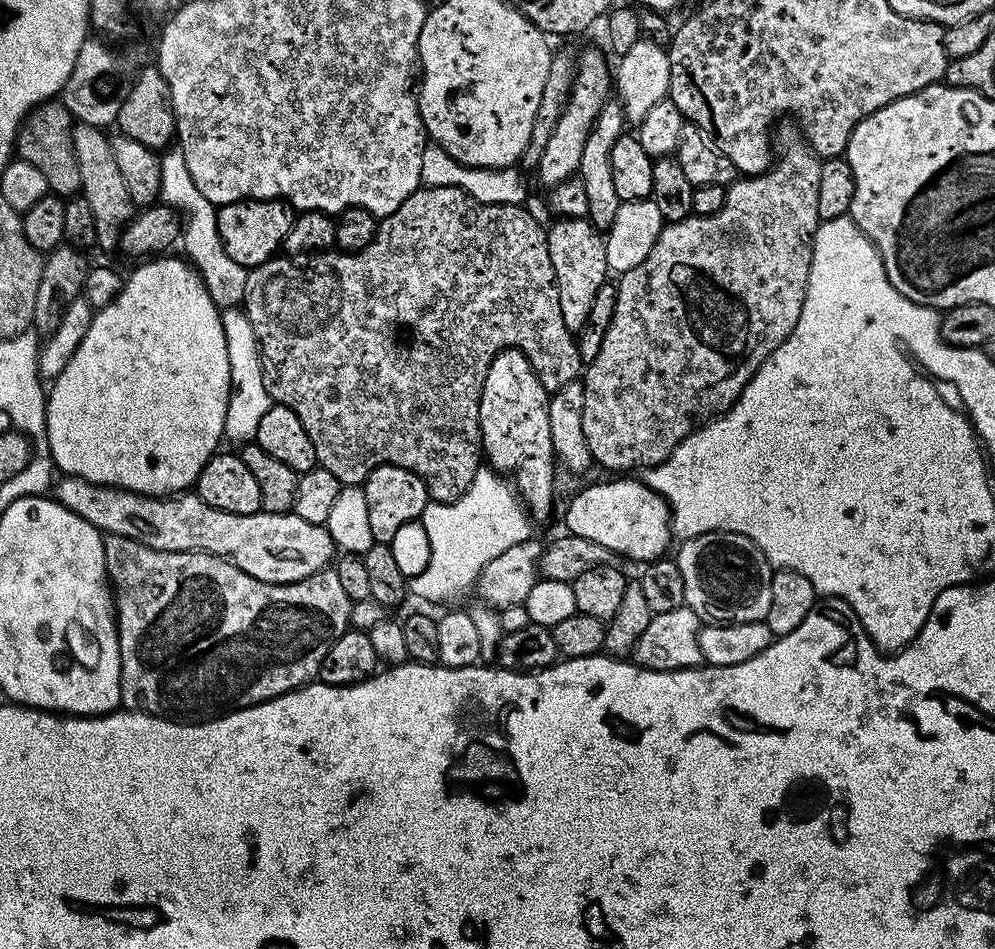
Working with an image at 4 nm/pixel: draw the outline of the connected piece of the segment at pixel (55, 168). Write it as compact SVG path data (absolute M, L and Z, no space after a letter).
M53 98L33 108L16 132L15 155L30 162L42 173L48 183L49 193L71 198L80 192L82 174L78 170L78 154L74 154L72 130L74 121L70 110L59 99Z

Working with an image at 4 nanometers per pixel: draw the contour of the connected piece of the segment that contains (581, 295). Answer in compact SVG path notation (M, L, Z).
M560 218L555 222L557 224L553 228L547 229L547 234L550 262L554 266L558 286L558 307L562 309L562 322L566 322L573 334L579 334L586 318L590 316L590 306L594 306L598 290L602 290L602 286L610 280L604 236L587 218Z

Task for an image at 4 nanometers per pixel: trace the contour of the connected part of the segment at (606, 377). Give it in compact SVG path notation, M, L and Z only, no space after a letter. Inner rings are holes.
M803 143L792 144L784 153L779 153L774 166L760 176L744 176L728 185L724 193L724 205L709 216L695 214L686 217L682 222L665 223L658 234L658 242L646 254L646 258L634 270L626 270L619 277L616 289L618 302L614 306L614 318L610 318L610 326L606 330L606 338L602 338L602 346L598 349L598 358L583 369L584 405L582 406L582 434L586 434L586 446L590 450L593 461L597 465L609 468L612 474L632 474L635 468L647 470L666 462L670 454L688 435L708 421L724 415L735 404L742 390L754 378L754 374L786 342L786 338L798 326L798 318L802 314L802 306L806 298L806 290L810 282L810 266L812 265L812 247L816 241L816 232L822 223L818 214L818 178L821 157Z

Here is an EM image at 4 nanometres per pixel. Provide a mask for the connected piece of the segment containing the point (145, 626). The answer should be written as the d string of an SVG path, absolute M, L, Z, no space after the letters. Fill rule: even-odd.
M104 536L104 553L106 554L106 570L114 593L116 606L116 633L120 635L120 703L129 712L144 712L147 716L160 716L164 720L202 724L206 720L219 720L220 717L246 708L246 688L256 688L256 680L262 684L262 676L266 674L266 660L246 658L240 652L314 652L320 646L330 646L330 642L338 642L344 632L349 631L353 600L346 594L340 583L335 567L327 566L313 576L293 584L267 584L251 577L239 569L230 560L213 556L206 552L159 552L150 550L150 546L142 546L130 538L121 536ZM272 608L276 608L276 628L272 628ZM230 614L242 620L242 624L250 622L256 614L256 620L250 622L248 628L230 634Z

